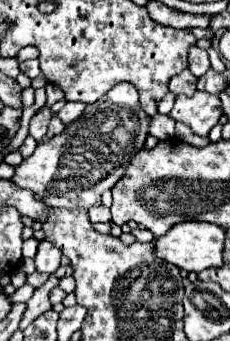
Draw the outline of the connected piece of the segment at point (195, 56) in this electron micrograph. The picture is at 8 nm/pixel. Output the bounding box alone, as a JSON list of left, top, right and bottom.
[188,45,210,77]

